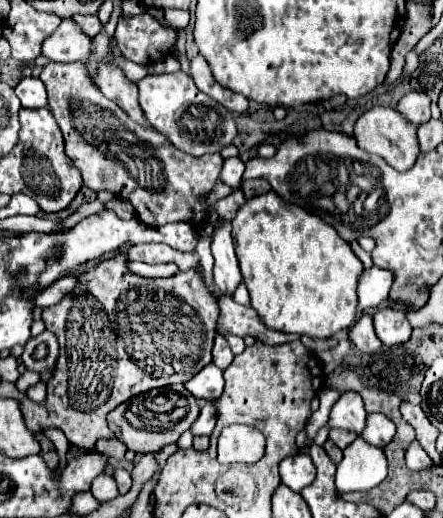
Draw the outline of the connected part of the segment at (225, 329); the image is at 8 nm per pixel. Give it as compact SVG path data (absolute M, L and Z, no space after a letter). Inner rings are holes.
M220 297L220 315L216 323L216 331L220 335L252 335L254 339L266 343L266 345L282 345L298 339L298 335L272 331L264 327L252 307L244 307L234 301L234 297Z

